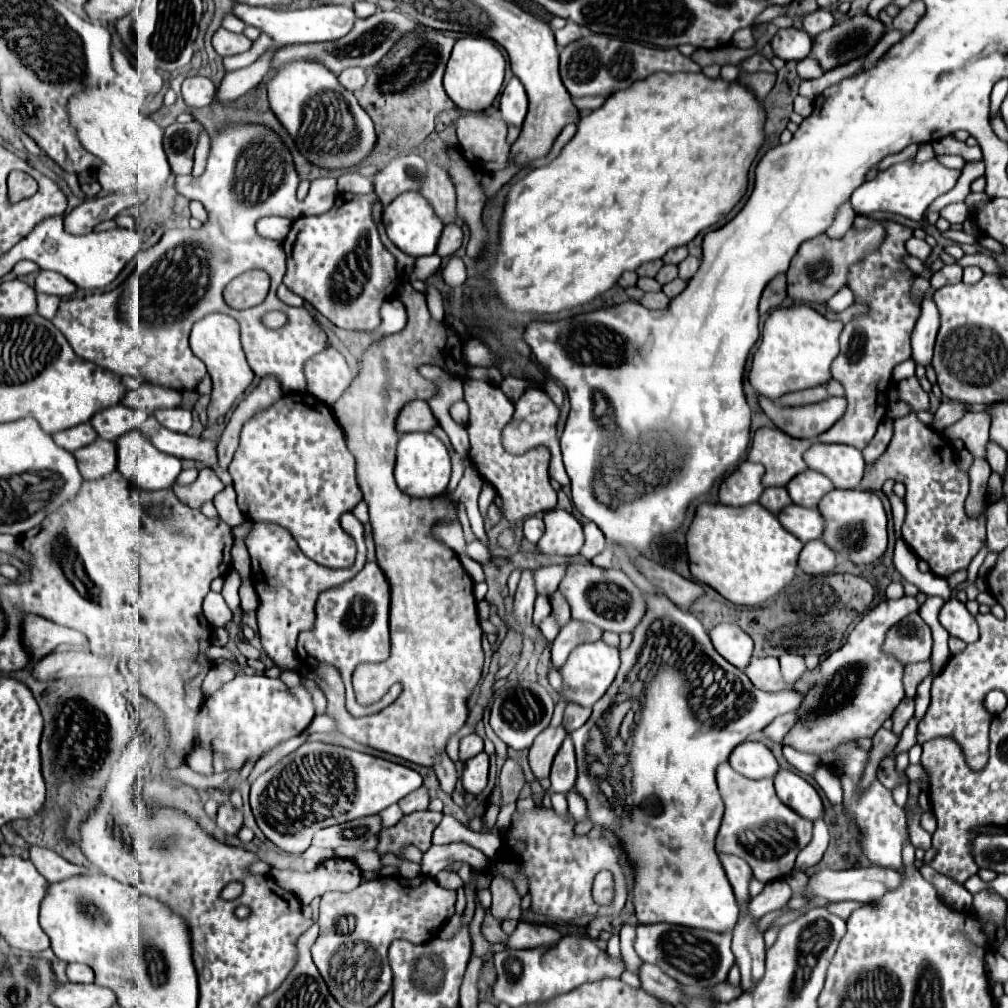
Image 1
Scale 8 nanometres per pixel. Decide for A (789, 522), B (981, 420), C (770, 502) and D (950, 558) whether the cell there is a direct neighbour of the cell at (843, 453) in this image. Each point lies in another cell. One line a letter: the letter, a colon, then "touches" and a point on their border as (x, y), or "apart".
A: apart
B: apart
C: apart
D: touches (862, 475)

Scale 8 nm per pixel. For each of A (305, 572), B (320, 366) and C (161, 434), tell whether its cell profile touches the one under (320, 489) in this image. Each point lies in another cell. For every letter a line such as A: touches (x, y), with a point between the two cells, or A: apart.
A: touches (308, 556)
B: touches (318, 398)
C: touches (230, 476)

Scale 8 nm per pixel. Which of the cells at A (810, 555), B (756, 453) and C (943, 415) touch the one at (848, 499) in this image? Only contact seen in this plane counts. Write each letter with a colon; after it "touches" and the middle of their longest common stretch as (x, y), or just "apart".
A: touches (827, 546)
B: apart
C: apart

